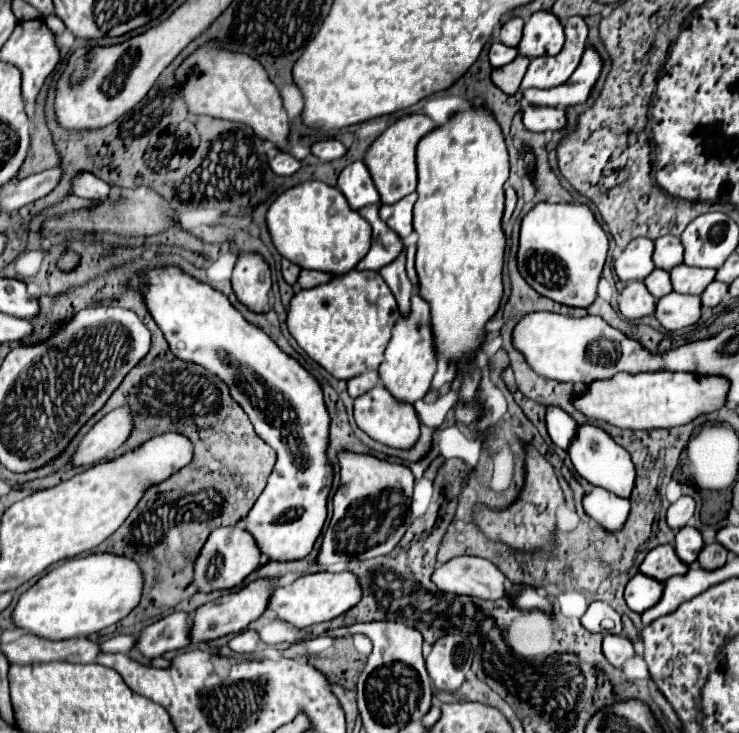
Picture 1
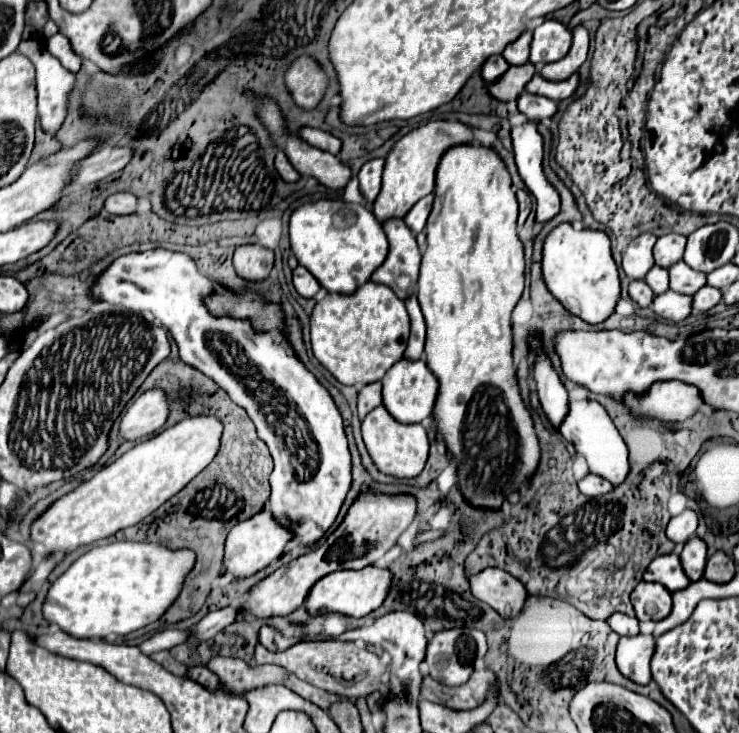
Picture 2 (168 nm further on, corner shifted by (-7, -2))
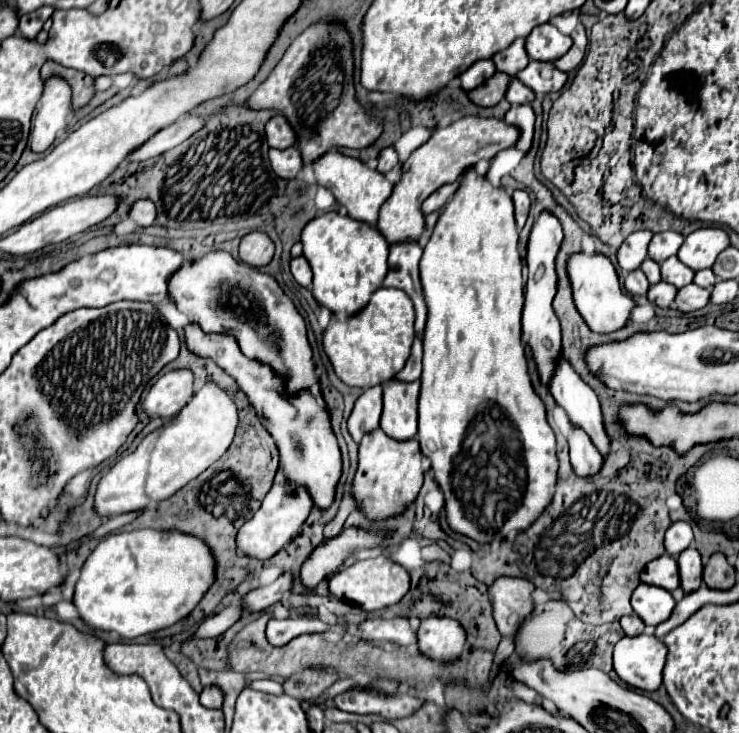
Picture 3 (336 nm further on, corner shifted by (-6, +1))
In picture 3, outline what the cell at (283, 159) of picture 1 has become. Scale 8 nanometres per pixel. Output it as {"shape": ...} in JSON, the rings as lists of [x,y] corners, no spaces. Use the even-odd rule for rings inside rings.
{"shape":[[[296,147],[288,149],[270,149],[270,165],[274,173],[282,179],[292,179],[302,169],[302,157]]]}

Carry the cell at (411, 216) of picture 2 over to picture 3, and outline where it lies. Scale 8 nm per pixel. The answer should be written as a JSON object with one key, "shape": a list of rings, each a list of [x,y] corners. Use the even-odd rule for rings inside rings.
{"shape":[[[450,183],[450,185],[442,185],[438,191],[434,191],[434,193],[422,203],[424,215],[428,215],[428,213],[432,213],[432,211],[436,211],[436,209],[440,209],[440,207],[444,207],[446,201],[454,195],[456,189],[458,189],[458,183]]]}

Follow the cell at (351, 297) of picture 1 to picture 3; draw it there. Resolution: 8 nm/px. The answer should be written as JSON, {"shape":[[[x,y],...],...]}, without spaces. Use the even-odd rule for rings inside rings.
{"shape":[[[378,289],[370,303],[356,313],[350,319],[336,319],[336,315],[332,315],[330,325],[324,333],[324,351],[332,361],[332,367],[336,371],[336,375],[350,387],[360,387],[360,389],[368,389],[374,385],[382,385],[388,379],[392,379],[404,365],[406,359],[410,357],[410,347],[414,341],[414,305],[410,301],[410,297],[400,291],[400,289]]]}

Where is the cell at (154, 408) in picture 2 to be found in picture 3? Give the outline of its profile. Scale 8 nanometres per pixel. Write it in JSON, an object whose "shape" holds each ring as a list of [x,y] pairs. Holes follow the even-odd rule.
{"shape":[[[176,369],[176,371],[168,371],[166,375],[162,375],[150,389],[146,401],[144,401],[144,409],[146,413],[152,415],[160,415],[160,417],[174,417],[180,413],[180,409],[184,405],[188,405],[188,401],[194,395],[194,373],[190,369]]]}

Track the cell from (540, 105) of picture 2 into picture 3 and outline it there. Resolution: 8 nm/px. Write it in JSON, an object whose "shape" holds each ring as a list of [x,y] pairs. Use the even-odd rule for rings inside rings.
{"shape":[[[512,77],[510,83],[508,83],[508,89],[506,89],[506,101],[510,105],[532,103],[534,101],[534,93],[524,83],[520,83],[516,77]]]}

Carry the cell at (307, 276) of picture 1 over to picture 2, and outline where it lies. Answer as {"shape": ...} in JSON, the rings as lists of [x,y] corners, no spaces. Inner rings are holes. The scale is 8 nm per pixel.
{"shape":[[[297,266],[293,270],[293,284],[295,284],[295,290],[303,298],[313,298],[321,290],[315,276],[311,276],[311,272],[307,272],[307,268],[303,268],[303,266]]]}

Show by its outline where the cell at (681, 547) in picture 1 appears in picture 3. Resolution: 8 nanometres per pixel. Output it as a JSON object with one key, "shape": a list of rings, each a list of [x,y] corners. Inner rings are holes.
{"shape":[[[688,547],[678,557],[680,571],[680,587],[684,593],[692,593],[702,585],[702,561],[700,553],[694,547]]]}

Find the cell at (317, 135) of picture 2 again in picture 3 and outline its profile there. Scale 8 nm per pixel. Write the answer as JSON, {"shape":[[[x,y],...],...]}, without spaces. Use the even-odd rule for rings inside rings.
{"shape":[[[276,115],[266,123],[266,139],[268,139],[268,145],[276,149],[286,149],[296,145],[296,135],[290,123],[282,115]]]}

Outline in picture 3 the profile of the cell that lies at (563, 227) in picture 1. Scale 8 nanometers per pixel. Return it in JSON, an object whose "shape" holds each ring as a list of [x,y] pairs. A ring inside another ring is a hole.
{"shape":[[[576,253],[568,259],[568,275],[572,281],[572,291],[574,291],[574,303],[588,323],[588,327],[596,333],[614,333],[622,329],[628,319],[632,309],[636,307],[634,299],[620,289],[618,275],[610,263],[608,257],[604,255],[594,255],[588,257],[584,253]]]}

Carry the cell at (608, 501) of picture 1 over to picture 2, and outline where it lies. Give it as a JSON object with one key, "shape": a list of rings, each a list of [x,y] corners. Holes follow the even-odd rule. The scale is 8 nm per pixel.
{"shape":[[[589,474],[579,482],[579,490],[581,490],[581,494],[587,494],[587,496],[599,496],[599,494],[611,492],[613,486],[611,486],[611,482],[603,480],[595,474]]]}

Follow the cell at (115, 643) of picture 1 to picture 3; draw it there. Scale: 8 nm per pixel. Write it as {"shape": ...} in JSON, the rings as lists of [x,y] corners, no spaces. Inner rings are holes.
{"shape":[[[242,603],[222,609],[218,615],[212,615],[212,617],[202,621],[202,625],[196,631],[196,637],[218,637],[218,635],[222,635],[226,629],[230,629],[244,615],[244,611],[246,609]]]}

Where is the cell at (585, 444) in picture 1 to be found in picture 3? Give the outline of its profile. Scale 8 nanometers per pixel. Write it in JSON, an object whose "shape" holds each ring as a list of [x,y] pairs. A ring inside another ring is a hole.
{"shape":[[[560,353],[558,359],[556,359],[556,369],[554,369],[552,377],[550,377],[548,389],[550,389],[550,393],[554,395],[556,403],[566,409],[570,421],[572,421],[574,425],[578,425],[582,431],[586,431],[588,437],[592,439],[592,443],[598,447],[598,451],[600,451],[602,455],[606,455],[606,453],[608,453],[608,447],[610,447],[610,439],[608,439],[608,435],[606,435],[606,431],[604,431],[604,425],[602,425],[602,411],[600,411],[598,397],[596,397],[596,393],[576,375],[574,367],[570,367],[570,363],[566,363],[566,359],[562,357],[562,353]]]}

